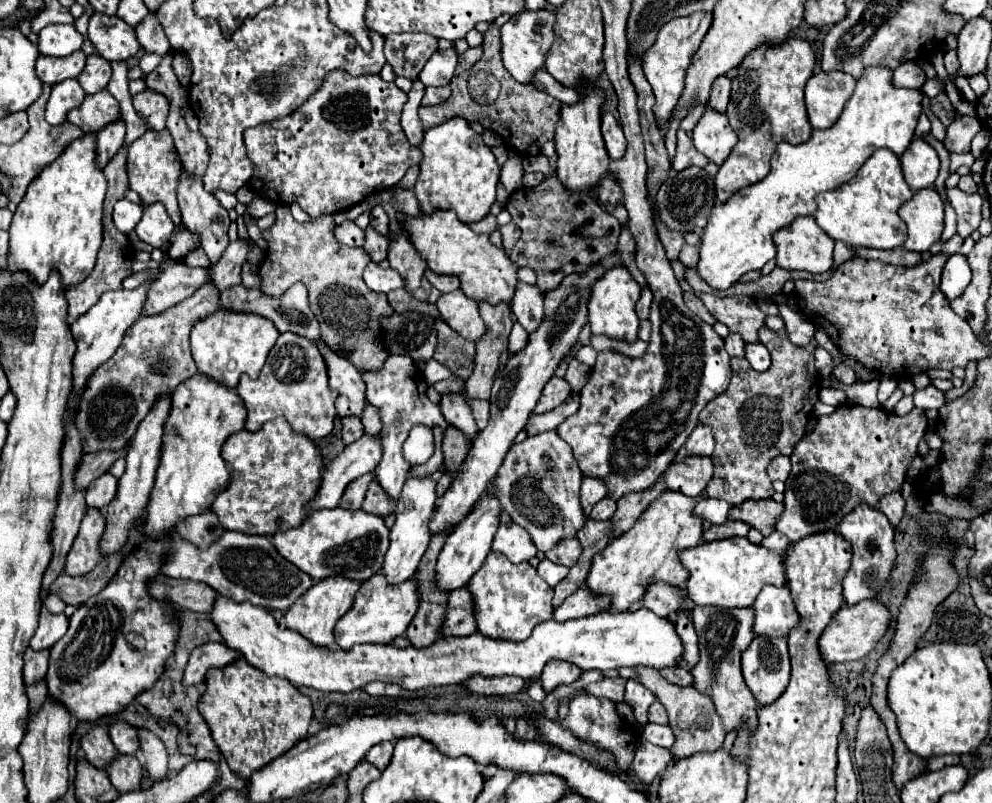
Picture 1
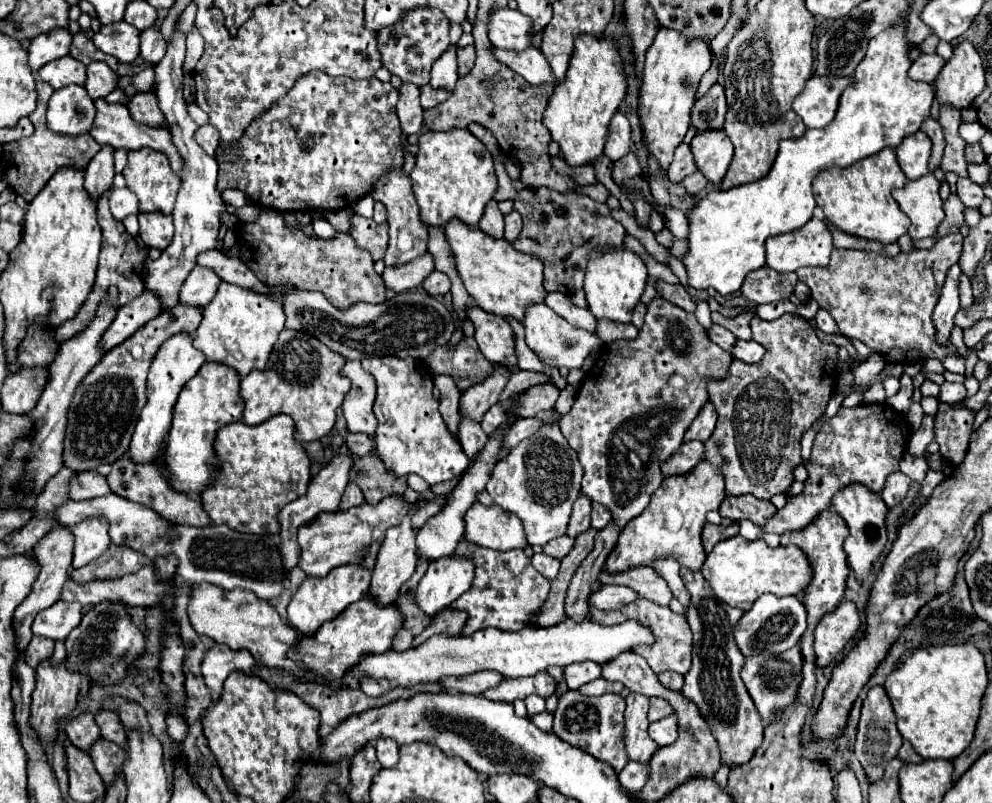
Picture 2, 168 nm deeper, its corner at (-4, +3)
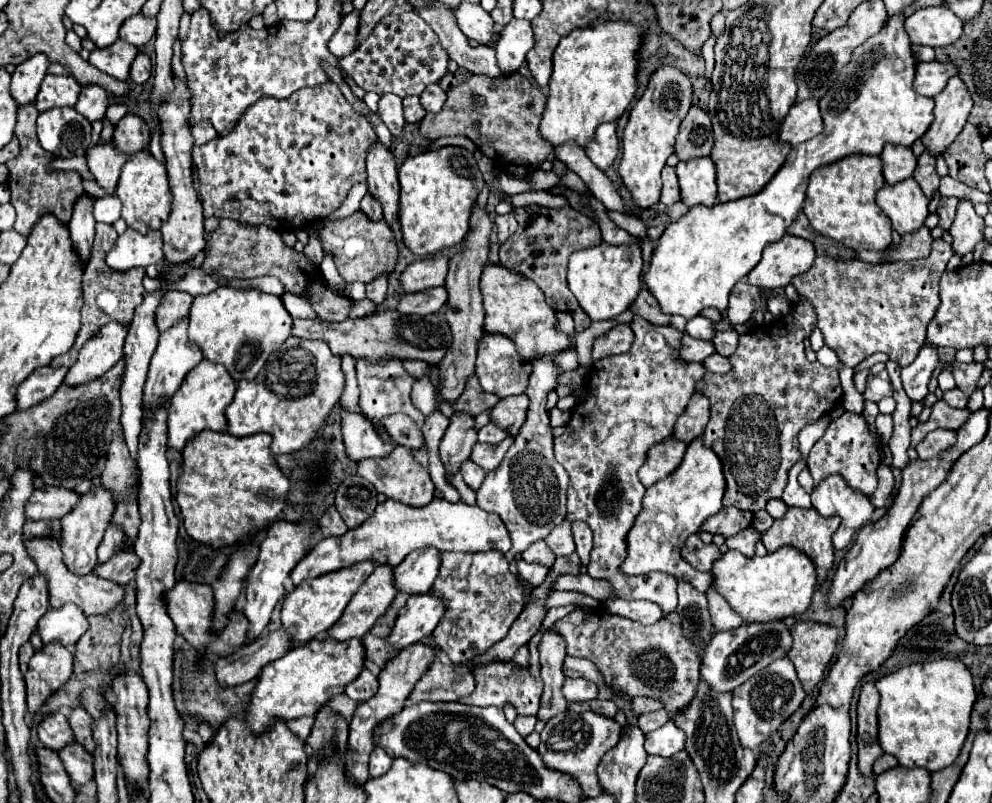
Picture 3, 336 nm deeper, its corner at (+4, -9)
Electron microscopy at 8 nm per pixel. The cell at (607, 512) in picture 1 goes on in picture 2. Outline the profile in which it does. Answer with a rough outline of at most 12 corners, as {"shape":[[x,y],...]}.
{"shape":[[592,503],[590,525],[604,529],[612,521],[608,511],[598,503]]}

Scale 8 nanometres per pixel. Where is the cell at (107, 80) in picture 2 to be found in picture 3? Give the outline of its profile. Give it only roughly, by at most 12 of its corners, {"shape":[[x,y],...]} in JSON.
{"shape":[[82,87],[76,111],[88,121],[102,119],[108,93],[102,87]]}

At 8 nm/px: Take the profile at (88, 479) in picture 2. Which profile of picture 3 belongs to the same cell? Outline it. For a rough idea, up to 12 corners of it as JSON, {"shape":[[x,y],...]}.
{"shape":[[46,485],[32,493],[28,519],[62,519],[80,493]]}

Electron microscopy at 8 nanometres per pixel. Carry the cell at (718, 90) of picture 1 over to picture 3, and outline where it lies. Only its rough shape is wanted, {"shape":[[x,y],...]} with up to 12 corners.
{"shape":[[694,105],[676,137],[678,159],[712,151],[712,121]]}

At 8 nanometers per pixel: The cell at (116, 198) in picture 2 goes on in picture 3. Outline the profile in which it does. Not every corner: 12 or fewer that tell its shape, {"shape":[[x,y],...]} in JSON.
{"shape":[[116,195],[96,199],[94,217],[112,225],[122,209]]}

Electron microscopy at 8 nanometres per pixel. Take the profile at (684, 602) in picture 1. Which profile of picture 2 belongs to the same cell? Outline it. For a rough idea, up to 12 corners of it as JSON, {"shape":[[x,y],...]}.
{"shape":[[650,567],[622,573],[602,569],[598,581],[626,585],[640,597],[668,605],[672,591]]}

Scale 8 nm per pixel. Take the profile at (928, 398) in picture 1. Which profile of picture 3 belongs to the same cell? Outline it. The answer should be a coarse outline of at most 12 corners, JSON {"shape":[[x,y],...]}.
{"shape":[[960,389],[946,391],[942,397],[950,407],[966,407],[968,397]]}

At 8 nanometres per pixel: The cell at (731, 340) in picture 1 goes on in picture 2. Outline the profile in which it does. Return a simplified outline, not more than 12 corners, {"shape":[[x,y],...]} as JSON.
{"shape":[[720,325],[708,329],[710,341],[724,351],[732,349],[736,337]]}

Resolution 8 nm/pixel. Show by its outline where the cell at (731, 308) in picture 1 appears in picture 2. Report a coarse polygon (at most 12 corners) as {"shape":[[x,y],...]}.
{"shape":[[752,311],[734,319],[712,313],[712,321],[736,335],[736,339],[750,339]]}

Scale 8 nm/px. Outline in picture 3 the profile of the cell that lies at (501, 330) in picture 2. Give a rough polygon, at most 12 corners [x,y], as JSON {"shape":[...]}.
{"shape":[[484,333],[476,375],[500,399],[522,395],[530,363],[504,335]]}

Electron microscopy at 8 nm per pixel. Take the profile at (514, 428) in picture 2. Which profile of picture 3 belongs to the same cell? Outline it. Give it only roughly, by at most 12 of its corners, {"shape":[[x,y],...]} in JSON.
{"shape":[[514,439],[496,445],[476,443],[472,461],[484,471],[500,465]]}

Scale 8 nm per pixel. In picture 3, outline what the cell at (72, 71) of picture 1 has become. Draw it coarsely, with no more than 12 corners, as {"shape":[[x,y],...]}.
{"shape":[[46,75],[38,111],[74,107],[82,87],[68,77]]}

